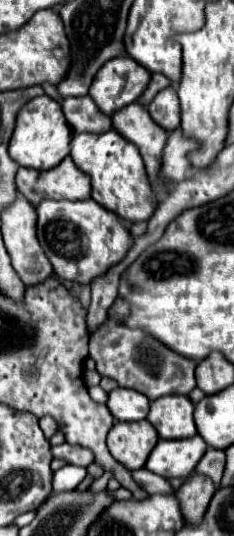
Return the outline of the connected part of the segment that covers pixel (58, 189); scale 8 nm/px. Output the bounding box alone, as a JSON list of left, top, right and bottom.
[16,157,90,207]

